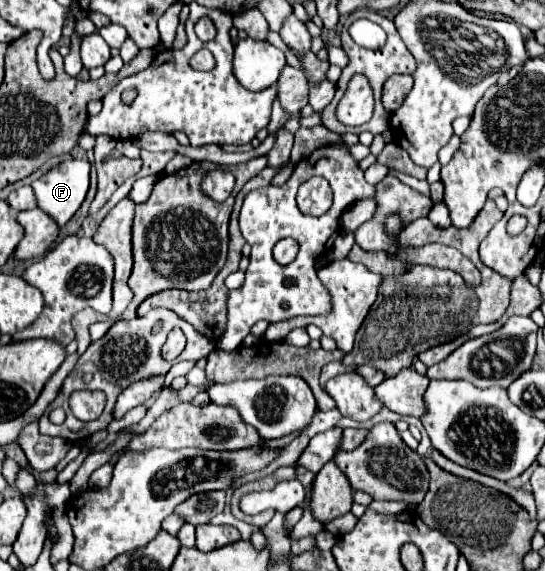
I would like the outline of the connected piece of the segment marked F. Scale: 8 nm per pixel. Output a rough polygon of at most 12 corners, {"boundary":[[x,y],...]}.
{"boundary":[[86,160],[32,182],[38,208],[64,226],[90,184]]}

